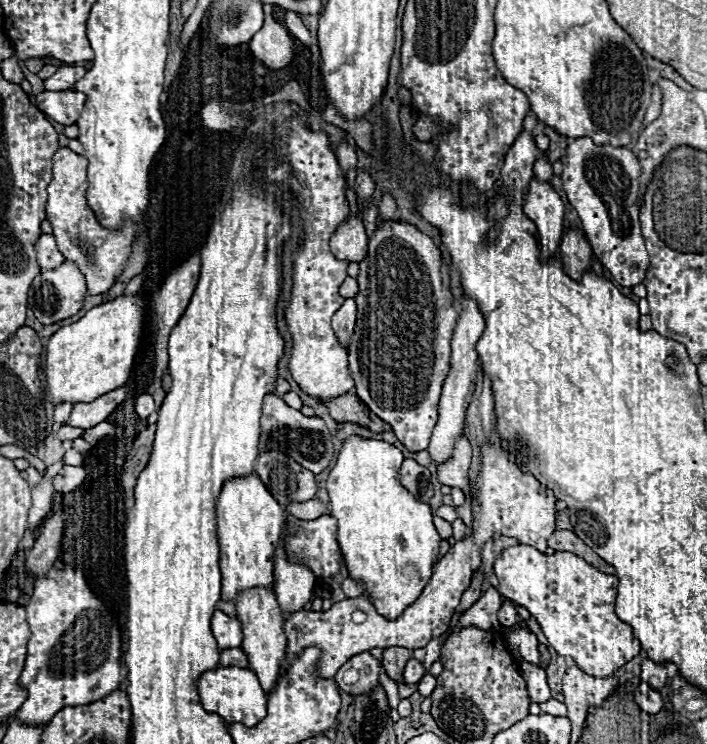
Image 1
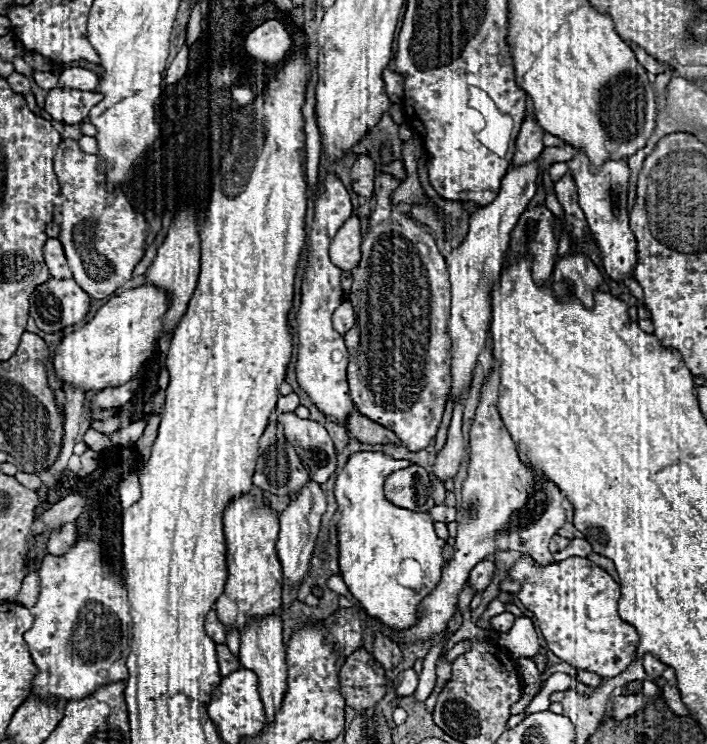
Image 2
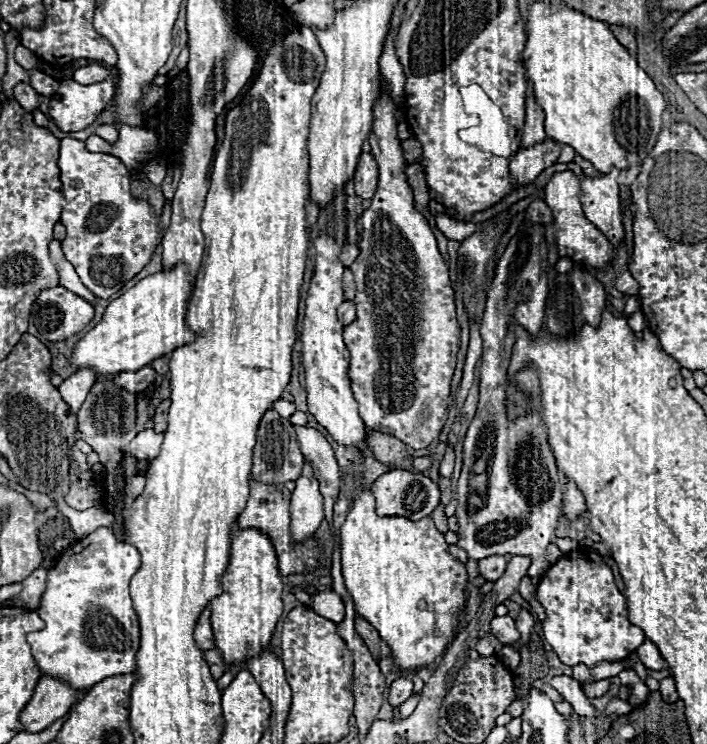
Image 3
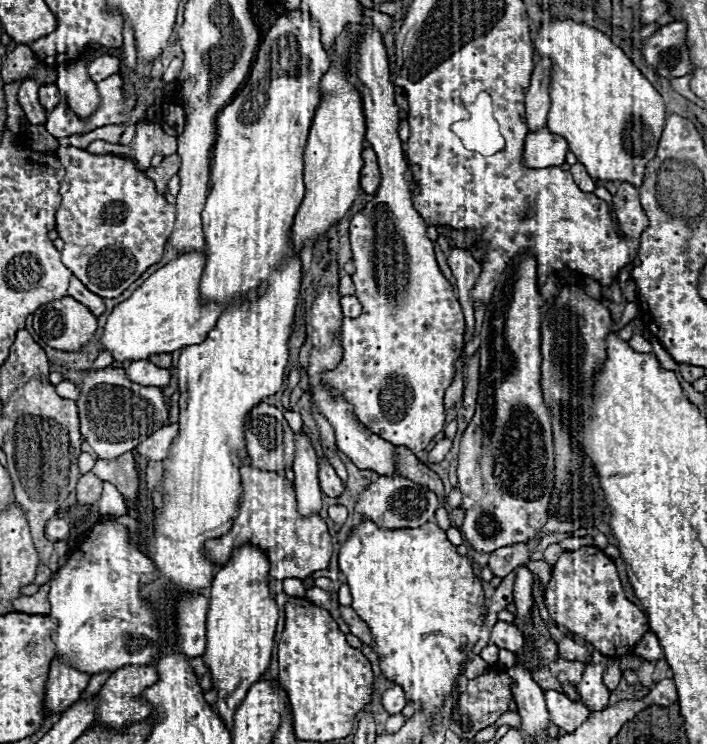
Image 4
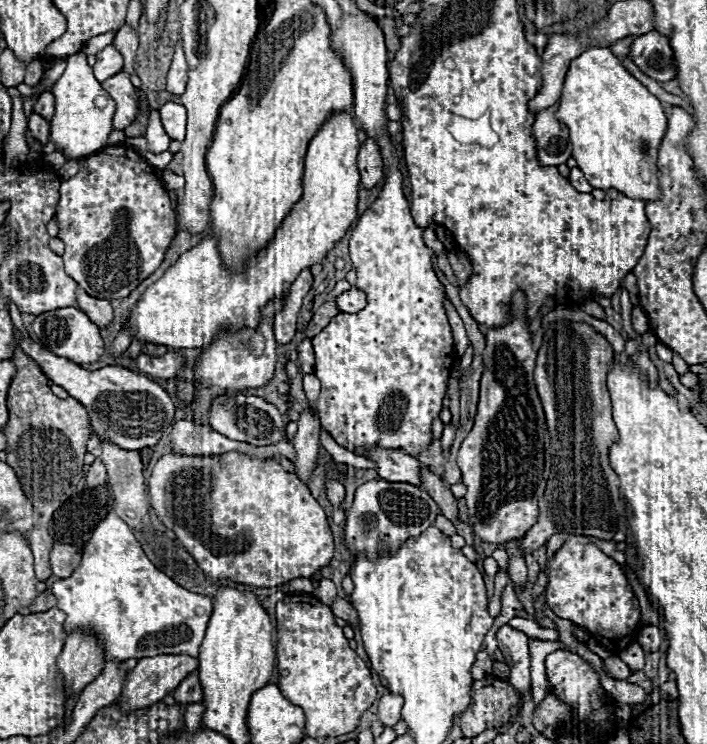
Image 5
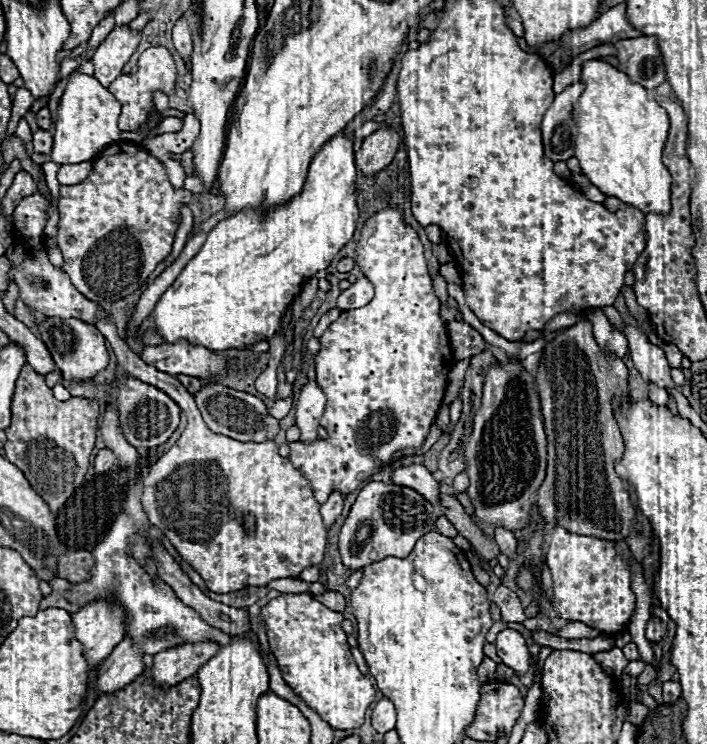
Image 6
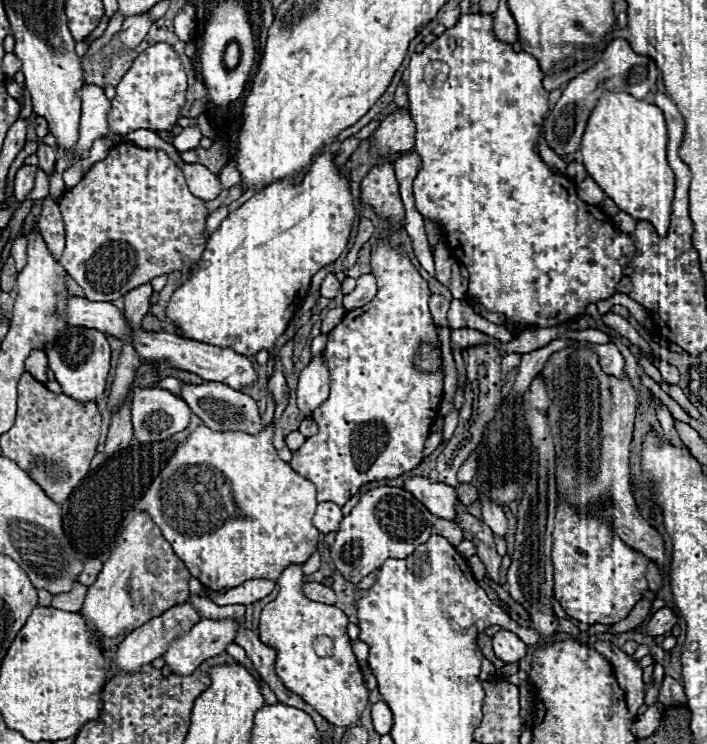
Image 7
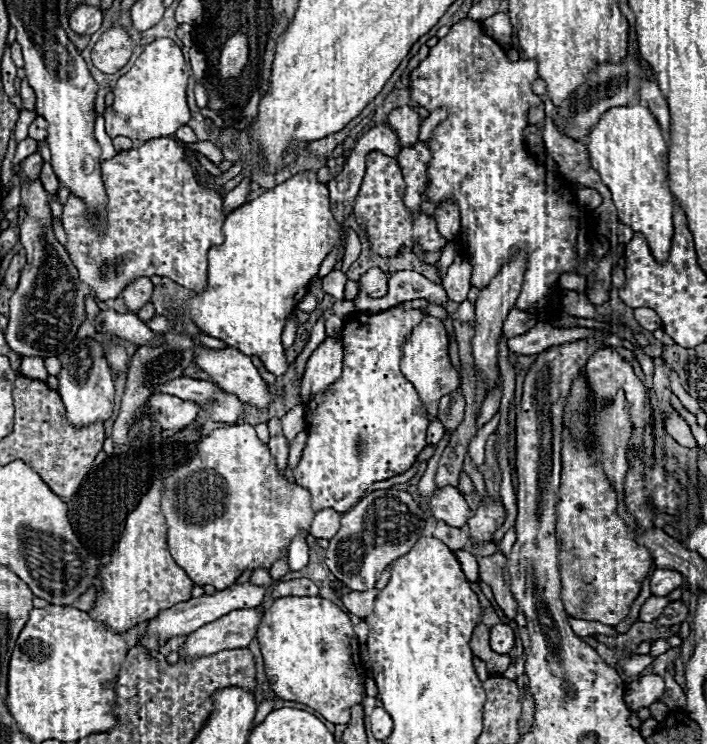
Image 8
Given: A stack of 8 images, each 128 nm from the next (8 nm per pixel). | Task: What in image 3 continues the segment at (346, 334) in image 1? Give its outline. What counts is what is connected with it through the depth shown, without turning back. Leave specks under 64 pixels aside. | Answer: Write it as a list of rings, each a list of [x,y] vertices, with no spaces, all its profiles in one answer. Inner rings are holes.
[[[344,302],[344,304],[340,304],[340,308],[338,308],[338,320],[340,320],[344,326],[348,326],[354,318],[356,318],[354,302]]]

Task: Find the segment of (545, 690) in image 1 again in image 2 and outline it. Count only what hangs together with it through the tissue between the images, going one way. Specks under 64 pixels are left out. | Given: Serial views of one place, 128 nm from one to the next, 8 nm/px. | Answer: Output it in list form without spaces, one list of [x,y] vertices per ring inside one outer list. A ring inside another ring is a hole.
[[[518,658],[516,662],[518,662],[520,678],[522,678],[522,682],[524,682],[524,694],[522,694],[522,698],[512,706],[512,710],[510,710],[512,716],[524,712],[524,710],[528,708],[528,704],[532,702],[532,698],[534,698],[534,696],[540,692],[540,688],[542,688],[540,672],[538,672],[538,668],[534,666],[534,662],[528,660],[528,658]]]

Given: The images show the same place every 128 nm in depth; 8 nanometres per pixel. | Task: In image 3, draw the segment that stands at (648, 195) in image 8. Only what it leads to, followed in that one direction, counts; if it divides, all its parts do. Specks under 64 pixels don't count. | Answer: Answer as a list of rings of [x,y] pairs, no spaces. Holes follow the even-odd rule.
[[[532,2],[526,14],[526,36],[528,40],[522,50],[522,62],[526,78],[534,88],[536,102],[546,114],[546,134],[556,142],[572,146],[602,174],[608,174],[612,166],[624,170],[640,164],[656,144],[662,128],[660,116],[666,104],[662,94],[654,88],[650,76],[640,66],[636,68],[636,60],[614,38],[612,30],[604,22],[592,20],[584,12],[564,4]]]

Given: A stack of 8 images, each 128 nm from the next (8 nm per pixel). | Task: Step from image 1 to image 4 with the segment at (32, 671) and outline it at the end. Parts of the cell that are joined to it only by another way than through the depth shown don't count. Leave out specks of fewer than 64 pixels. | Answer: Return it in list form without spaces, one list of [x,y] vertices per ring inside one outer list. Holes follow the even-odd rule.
[[[114,520],[98,522],[88,538],[70,554],[68,562],[52,574],[50,580],[50,618],[58,620],[56,632],[50,636],[56,644],[54,658],[66,662],[68,666],[86,672],[114,672],[122,666],[146,666],[150,664],[160,650],[160,632],[156,630],[156,616],[152,608],[140,600],[138,588],[156,578],[152,562],[128,540],[126,526]]]

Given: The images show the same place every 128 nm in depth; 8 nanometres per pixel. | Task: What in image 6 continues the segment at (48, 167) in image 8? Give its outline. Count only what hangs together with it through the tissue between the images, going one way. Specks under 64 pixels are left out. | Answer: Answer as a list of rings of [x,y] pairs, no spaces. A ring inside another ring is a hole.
[[[36,130],[34,132],[34,150],[40,152],[40,154],[50,154],[52,150],[52,134],[48,130]]]

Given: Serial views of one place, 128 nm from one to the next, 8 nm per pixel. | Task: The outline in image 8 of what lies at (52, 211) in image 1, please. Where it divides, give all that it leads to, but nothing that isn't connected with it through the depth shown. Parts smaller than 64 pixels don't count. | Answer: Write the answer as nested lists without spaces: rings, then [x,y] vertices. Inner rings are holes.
[[[154,138],[144,142],[138,148],[118,152],[110,160],[102,160],[102,180],[104,188],[108,194],[108,202],[104,206],[106,210],[106,228],[98,230],[96,224],[86,216],[88,208],[86,204],[70,194],[68,202],[64,204],[62,212],[62,226],[68,234],[68,244],[66,252],[70,254],[72,264],[78,270],[80,282],[88,284],[94,292],[96,298],[102,302],[114,300],[120,296],[120,292],[136,278],[140,276],[168,276],[182,284],[184,288],[190,288],[194,292],[202,292],[206,286],[206,254],[210,246],[222,244],[222,224],[224,224],[224,214],[220,212],[222,208],[222,198],[218,192],[206,190],[198,184],[196,172],[192,170],[190,162],[184,160],[186,156],[186,146],[174,142],[172,138]]]

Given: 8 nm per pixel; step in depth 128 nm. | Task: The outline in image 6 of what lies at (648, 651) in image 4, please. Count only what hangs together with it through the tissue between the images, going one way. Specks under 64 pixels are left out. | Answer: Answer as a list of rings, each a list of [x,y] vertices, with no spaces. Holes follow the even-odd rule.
[[[650,618],[650,622],[646,624],[646,638],[650,642],[658,642],[664,634],[666,634],[666,626],[658,618]]]

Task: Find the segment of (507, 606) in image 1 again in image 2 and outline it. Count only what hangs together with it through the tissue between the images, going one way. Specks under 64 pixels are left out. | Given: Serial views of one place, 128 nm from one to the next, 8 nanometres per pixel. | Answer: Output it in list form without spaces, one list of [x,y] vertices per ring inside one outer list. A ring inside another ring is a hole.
[[[502,612],[502,614],[498,614],[498,616],[492,618],[492,626],[494,626],[496,632],[506,632],[506,630],[510,630],[510,626],[514,624],[514,620],[516,620],[514,614]]]

